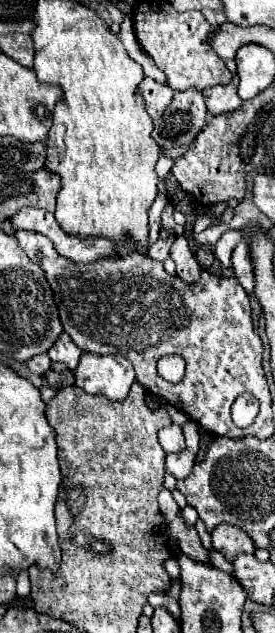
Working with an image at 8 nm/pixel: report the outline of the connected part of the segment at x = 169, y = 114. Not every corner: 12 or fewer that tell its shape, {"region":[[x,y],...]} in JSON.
{"region":[[197,88],[179,90],[157,120],[161,148],[191,146],[205,126]]}

